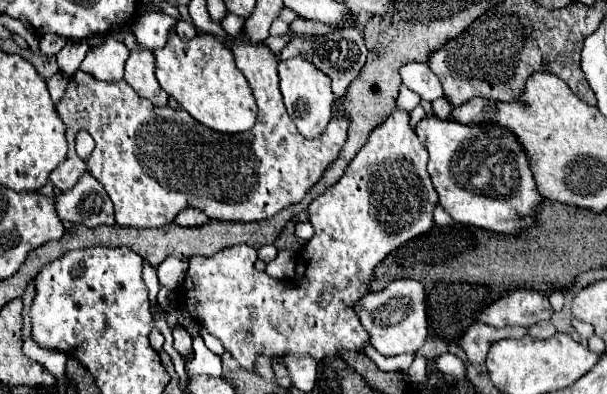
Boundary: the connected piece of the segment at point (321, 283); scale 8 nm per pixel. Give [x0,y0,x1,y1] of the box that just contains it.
[178,110,438,372]

